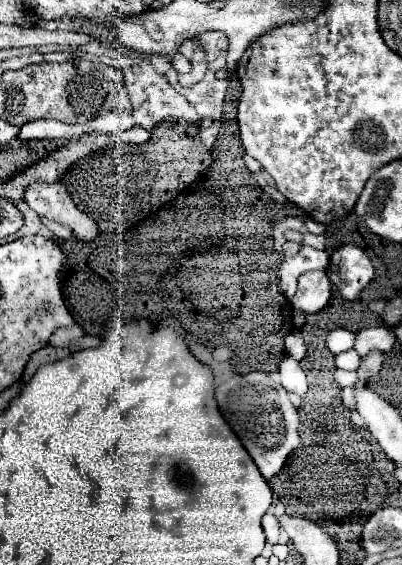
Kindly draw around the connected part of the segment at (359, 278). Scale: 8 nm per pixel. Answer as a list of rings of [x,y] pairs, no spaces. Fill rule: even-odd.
[[[350,244],[351,249],[338,249],[333,252],[329,262],[329,278],[339,288],[341,296],[347,300],[353,300],[369,286],[369,282],[375,276],[375,268],[369,260],[369,256],[363,249]],[[342,251],[342,252],[341,252]]]

